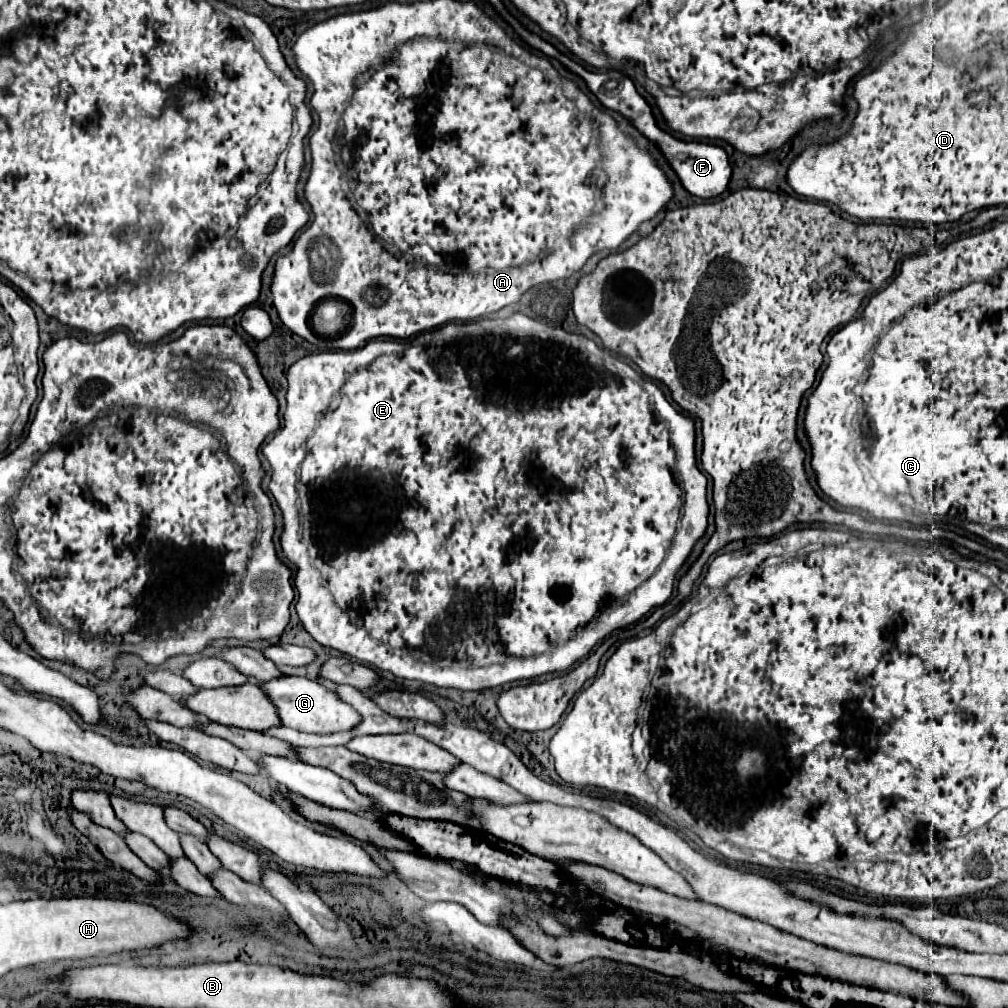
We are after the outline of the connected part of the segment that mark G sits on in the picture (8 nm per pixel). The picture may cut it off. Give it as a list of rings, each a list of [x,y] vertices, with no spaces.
[[[282,675],[282,677],[274,677],[274,681],[264,681],[264,683],[258,683],[254,677],[250,677],[248,681],[256,683],[266,693],[266,697],[270,697],[282,725],[286,727],[306,733],[336,733],[336,731],[346,731],[360,721],[358,713],[350,705],[340,701],[338,695],[334,695],[320,683],[310,681],[306,677]]]

